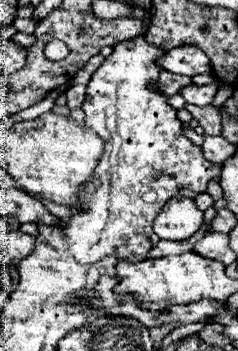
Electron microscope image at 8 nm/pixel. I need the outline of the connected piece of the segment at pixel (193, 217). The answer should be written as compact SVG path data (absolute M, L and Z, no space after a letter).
M172 198L154 220L154 232L164 240L186 240L204 222L204 212L192 198Z

